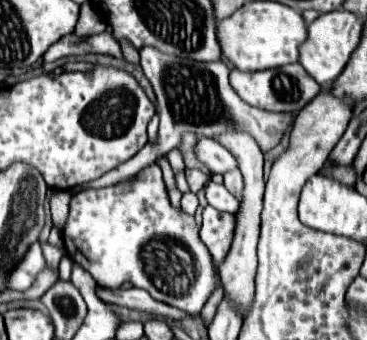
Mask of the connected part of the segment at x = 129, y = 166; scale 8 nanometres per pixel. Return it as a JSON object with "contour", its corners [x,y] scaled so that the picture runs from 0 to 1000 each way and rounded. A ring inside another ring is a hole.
{"contour":[[[392,135],[381,141],[381,194],[392,206],[392,224],[409,235],[420,276],[425,276],[425,335],[436,341],[436,382],[431,382],[431,429],[398,424],[365,465],[327,482],[322,494],[300,500],[278,524],[234,541],[234,553],[278,553],[316,541],[338,524],[354,524],[392,500],[398,488],[420,482],[420,471],[436,453],[463,447],[490,424],[490,406],[501,388],[529,388],[540,400],[583,400],[610,382],[665,382],[698,406],[708,435],[725,447],[747,435],[774,382],[785,376],[796,341],[785,335],[752,335],[725,329],[708,318],[692,318],[659,288],[649,288],[643,265],[621,241],[621,200],[605,182],[529,182],[512,171],[485,171],[474,159],[447,159],[431,141]]]}

